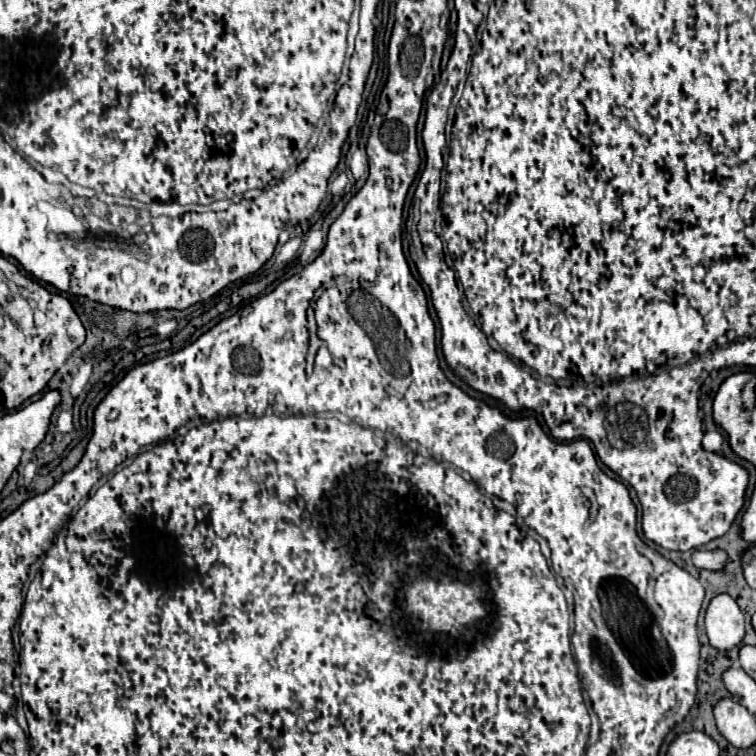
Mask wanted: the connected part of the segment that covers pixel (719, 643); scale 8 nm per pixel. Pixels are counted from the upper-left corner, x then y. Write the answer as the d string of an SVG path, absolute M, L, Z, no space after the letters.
M723 592L711 598L705 610L705 628L711 646L719 650L731 650L743 640L743 612L729 594Z

